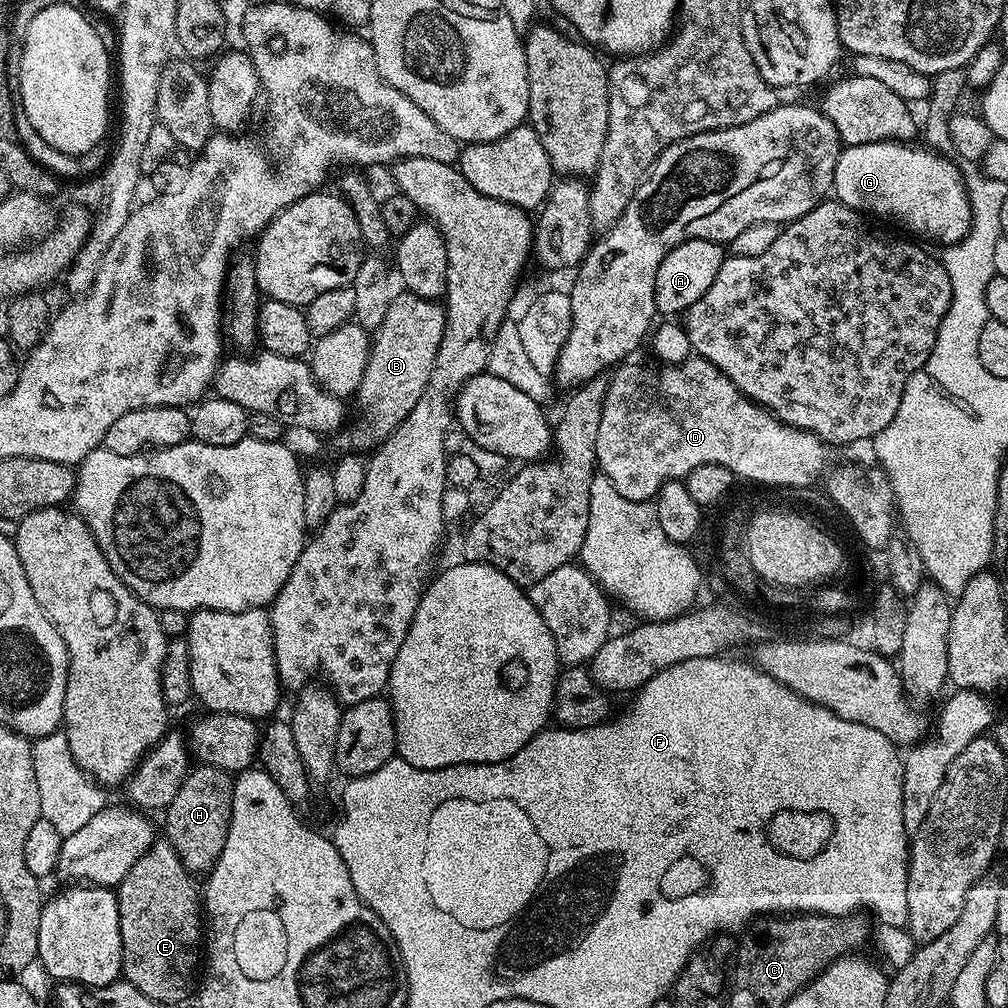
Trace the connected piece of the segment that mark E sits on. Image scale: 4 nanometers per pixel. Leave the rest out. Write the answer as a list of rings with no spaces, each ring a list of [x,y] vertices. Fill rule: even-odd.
[[[157,838],[152,841],[152,849],[134,866],[130,866],[130,874],[118,885],[118,918],[120,919],[120,933],[122,934],[122,963],[123,979],[128,980],[146,998],[154,998],[166,1006],[180,1004],[188,996],[198,980],[196,963],[202,960],[202,896],[196,892],[193,873],[178,858],[174,846],[167,838]]]

